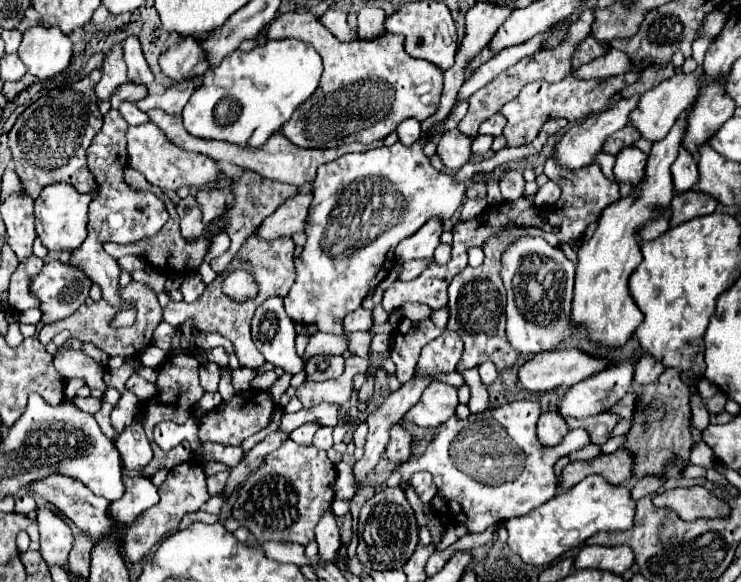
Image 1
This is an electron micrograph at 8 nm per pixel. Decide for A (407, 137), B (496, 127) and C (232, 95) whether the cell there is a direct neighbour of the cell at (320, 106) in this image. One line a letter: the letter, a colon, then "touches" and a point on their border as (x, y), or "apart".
A: touches (407, 119)
B: apart
C: touches (319, 79)

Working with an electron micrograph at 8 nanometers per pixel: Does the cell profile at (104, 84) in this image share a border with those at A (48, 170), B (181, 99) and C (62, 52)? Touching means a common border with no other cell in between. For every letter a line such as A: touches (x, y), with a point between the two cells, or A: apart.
A: touches (95, 93)
B: apart
C: apart

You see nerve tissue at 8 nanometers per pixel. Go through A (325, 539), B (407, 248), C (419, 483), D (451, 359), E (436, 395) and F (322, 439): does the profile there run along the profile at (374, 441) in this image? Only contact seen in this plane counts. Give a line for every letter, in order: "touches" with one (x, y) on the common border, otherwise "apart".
A: apart
B: apart
C: apart
D: touches (425, 374)
E: touches (419, 399)
F: apart

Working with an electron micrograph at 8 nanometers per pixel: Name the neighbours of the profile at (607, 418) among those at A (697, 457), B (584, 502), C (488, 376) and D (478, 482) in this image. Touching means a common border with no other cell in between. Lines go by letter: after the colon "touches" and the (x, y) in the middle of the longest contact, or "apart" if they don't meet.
A: apart
B: apart
C: apart
D: touches (585, 430)

